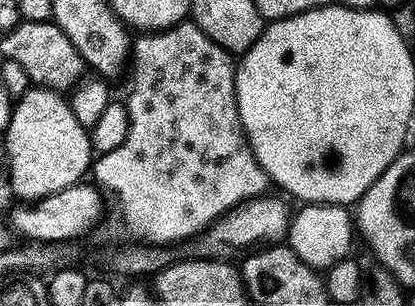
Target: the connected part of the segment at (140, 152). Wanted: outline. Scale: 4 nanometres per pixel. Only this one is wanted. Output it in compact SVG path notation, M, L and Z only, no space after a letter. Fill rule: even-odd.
M187 19L167 29L147 31L136 37L139 38L129 45L131 90L125 100L127 127L123 142L113 147L113 151L94 158L93 181L108 198L115 200L123 229L132 242L178 246L199 236L236 205L264 196L268 192L269 178L259 166L239 118L232 54Z

